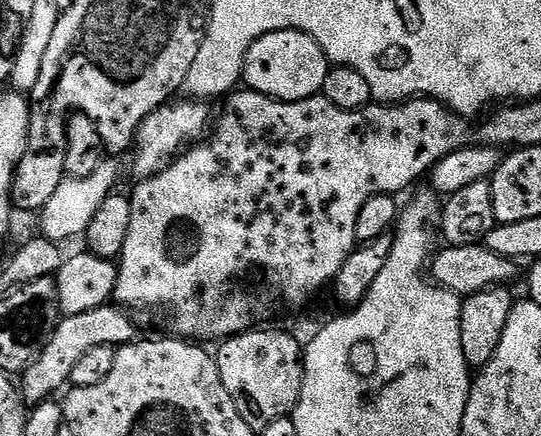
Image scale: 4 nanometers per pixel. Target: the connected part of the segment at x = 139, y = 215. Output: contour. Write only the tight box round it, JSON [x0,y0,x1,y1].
[113,90,472,342]

